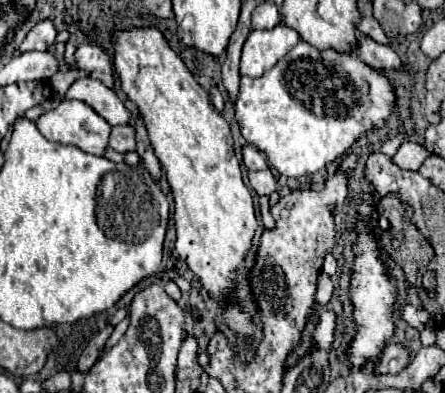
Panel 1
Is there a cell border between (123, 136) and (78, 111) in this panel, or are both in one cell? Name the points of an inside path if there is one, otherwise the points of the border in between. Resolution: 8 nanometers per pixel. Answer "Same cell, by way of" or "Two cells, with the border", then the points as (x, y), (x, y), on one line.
Two cells, with the border (108, 148), (112, 126)

